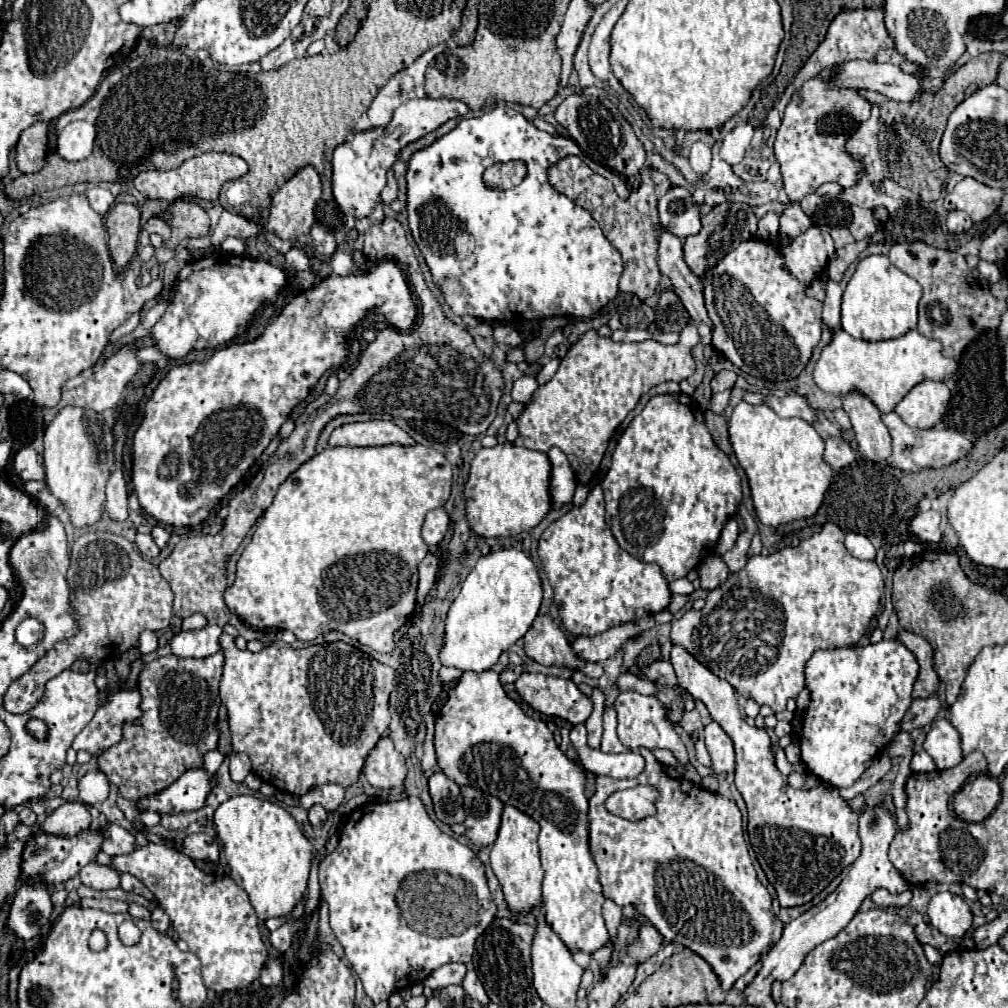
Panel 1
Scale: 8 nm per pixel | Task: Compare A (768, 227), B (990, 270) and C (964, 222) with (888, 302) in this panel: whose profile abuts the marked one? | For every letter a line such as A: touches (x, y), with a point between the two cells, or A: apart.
A: apart
B: apart
C: apart

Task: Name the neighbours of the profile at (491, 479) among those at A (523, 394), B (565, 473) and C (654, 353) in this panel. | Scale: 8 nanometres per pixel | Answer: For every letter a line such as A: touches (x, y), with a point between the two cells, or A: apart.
A: apart
B: touches (550, 479)
C: touches (528, 448)

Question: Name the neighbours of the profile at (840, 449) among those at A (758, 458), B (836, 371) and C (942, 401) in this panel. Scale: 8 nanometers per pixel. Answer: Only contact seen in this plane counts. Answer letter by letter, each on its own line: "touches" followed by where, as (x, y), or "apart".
A: touches (824, 458)
B: apart
C: apart

